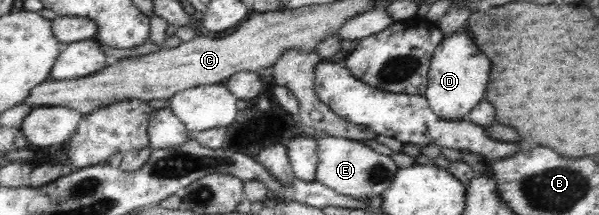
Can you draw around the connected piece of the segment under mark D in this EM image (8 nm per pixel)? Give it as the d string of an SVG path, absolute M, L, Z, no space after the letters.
M463 26L449 36L444 36L435 48L428 71L428 86L424 95L430 109L443 119L467 119L468 111L485 98L489 71L491 63L477 49L467 27Z

